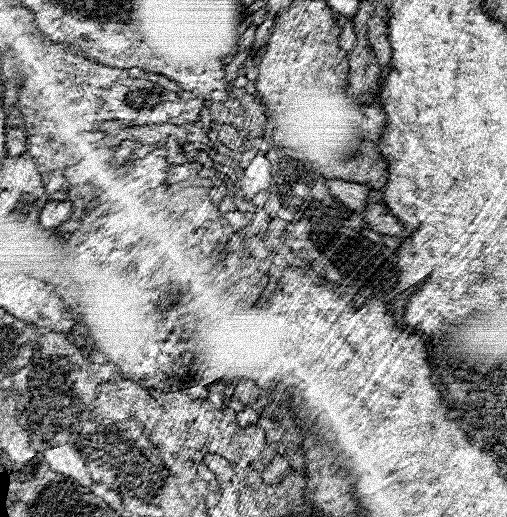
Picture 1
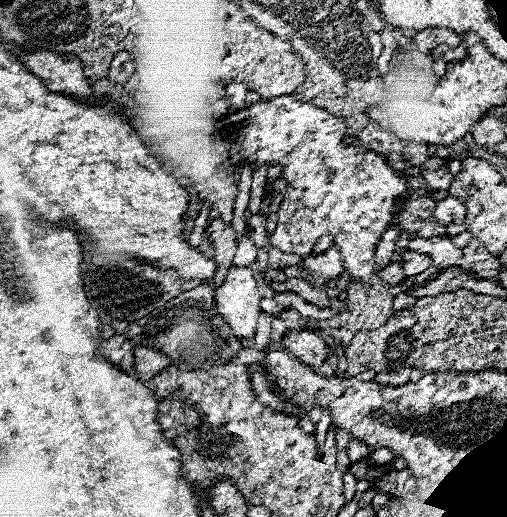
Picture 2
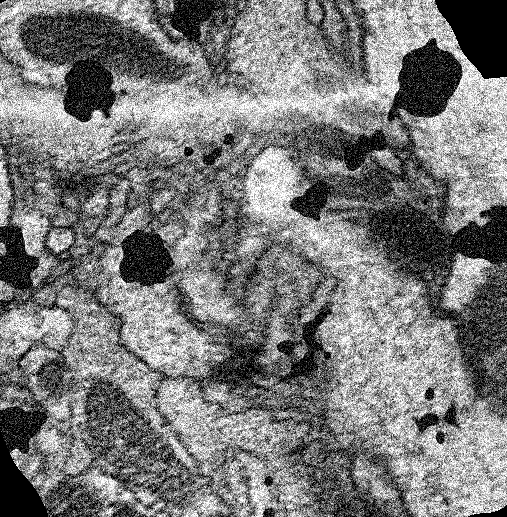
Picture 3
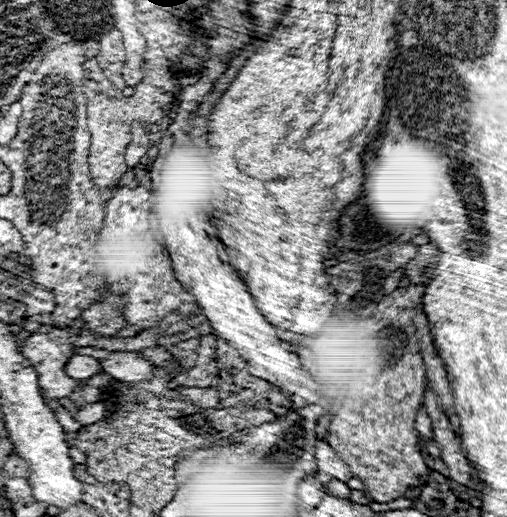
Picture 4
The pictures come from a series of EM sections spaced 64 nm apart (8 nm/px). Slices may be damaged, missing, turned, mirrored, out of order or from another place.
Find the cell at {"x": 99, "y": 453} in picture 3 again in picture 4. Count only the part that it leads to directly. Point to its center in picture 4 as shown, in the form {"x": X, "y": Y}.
{"x": 63, "y": 222}

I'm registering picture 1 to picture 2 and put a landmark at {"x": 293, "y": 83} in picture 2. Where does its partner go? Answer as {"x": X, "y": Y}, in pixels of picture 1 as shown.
{"x": 114, "y": 383}

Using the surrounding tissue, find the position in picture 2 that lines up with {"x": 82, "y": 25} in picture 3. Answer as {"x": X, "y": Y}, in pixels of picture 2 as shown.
{"x": 464, "y": 439}

